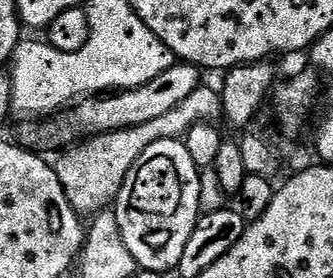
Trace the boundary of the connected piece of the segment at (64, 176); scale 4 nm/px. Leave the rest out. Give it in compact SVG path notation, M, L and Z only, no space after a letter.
M199 87L195 93L176 107L168 111L168 115L160 115L160 119L152 119L152 123L144 123L135 129L118 129L114 133L102 133L99 137L91 137L63 152L56 161L58 178L68 195L68 203L72 211L76 211L83 219L93 219L105 213L118 199L118 193L125 183L126 177L137 165L152 143L160 139L182 139L194 125L214 123L223 116L222 94L217 88Z

